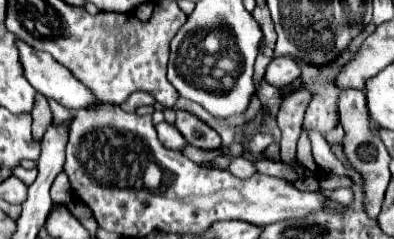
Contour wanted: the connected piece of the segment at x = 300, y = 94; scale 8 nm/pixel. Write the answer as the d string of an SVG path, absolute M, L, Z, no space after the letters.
M292 90L292 94L286 94L280 104L278 112L278 126L282 130L282 140L280 140L280 158L286 164L296 162L296 142L300 138L300 124L304 118L304 110L310 102L310 92L306 90Z

